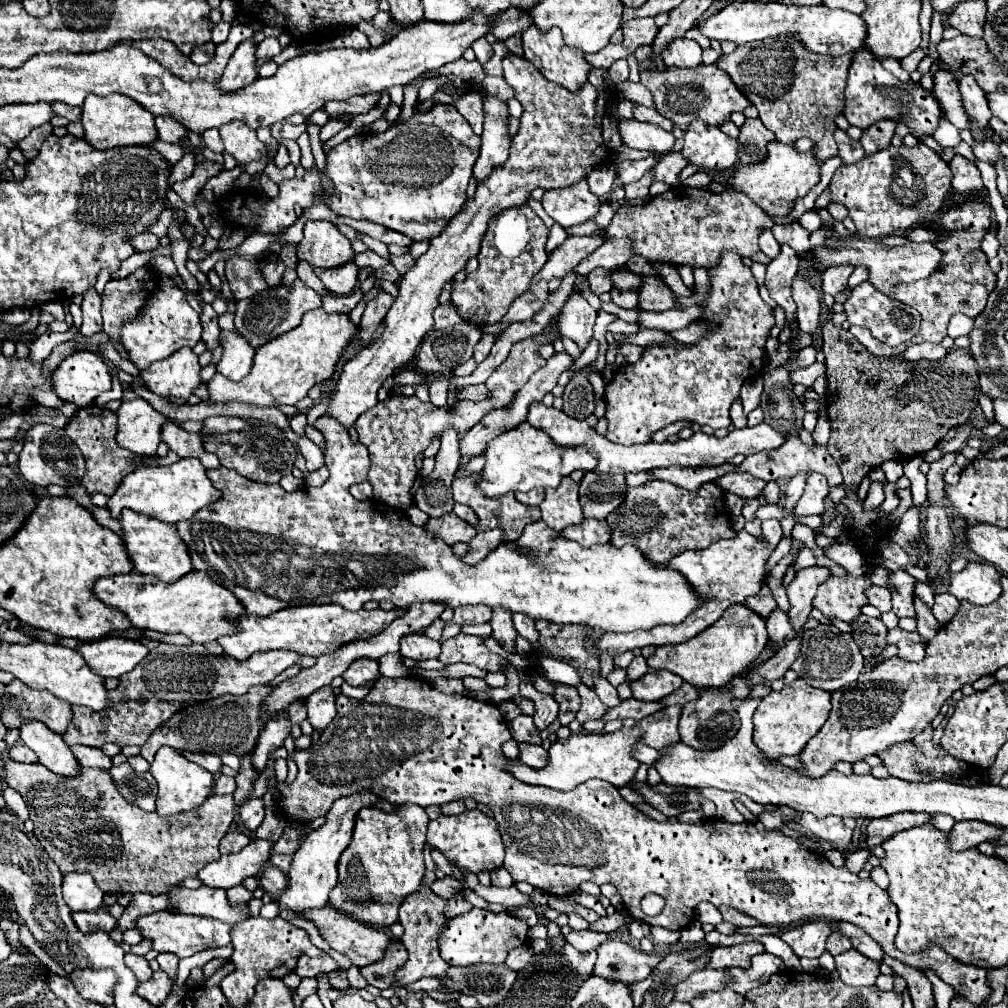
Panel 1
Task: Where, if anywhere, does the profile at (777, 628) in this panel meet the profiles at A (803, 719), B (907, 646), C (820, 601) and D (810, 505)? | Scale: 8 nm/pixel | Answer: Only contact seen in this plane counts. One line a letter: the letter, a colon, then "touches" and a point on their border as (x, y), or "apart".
A: apart
B: apart
C: apart
D: apart

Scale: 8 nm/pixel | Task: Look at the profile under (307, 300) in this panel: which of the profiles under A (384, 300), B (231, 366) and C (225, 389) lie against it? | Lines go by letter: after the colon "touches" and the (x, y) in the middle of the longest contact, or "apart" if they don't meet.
A: apart
B: touches (244, 338)
C: touches (290, 329)

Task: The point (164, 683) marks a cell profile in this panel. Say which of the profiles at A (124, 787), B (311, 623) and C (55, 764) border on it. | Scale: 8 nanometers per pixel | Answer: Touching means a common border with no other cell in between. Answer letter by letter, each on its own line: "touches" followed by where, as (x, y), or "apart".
A: apart
B: touches (259, 652)
C: touches (65, 741)

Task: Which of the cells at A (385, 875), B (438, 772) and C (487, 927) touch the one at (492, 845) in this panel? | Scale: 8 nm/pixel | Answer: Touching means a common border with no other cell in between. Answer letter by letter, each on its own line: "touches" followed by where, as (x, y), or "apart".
A: touches (426, 831)
B: touches (500, 838)
C: apart

